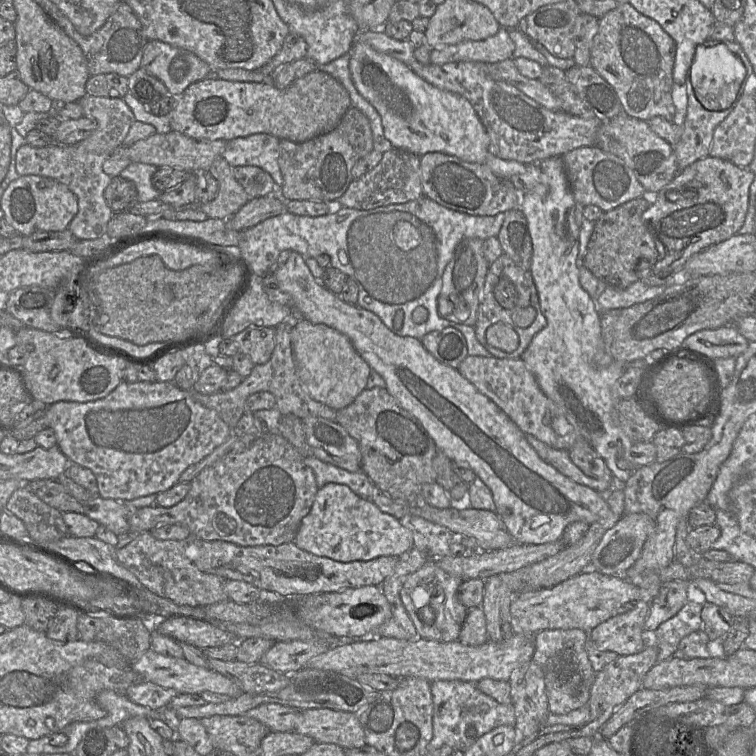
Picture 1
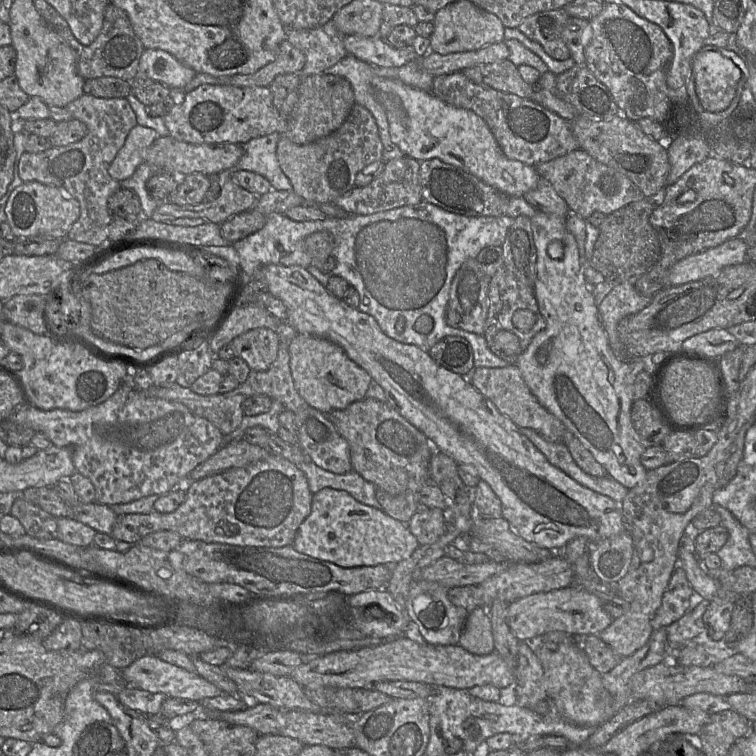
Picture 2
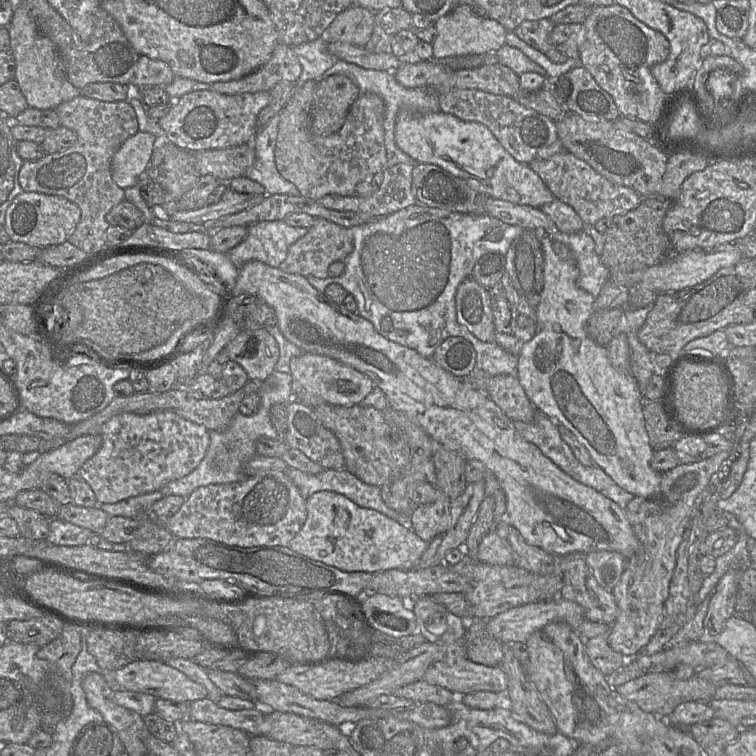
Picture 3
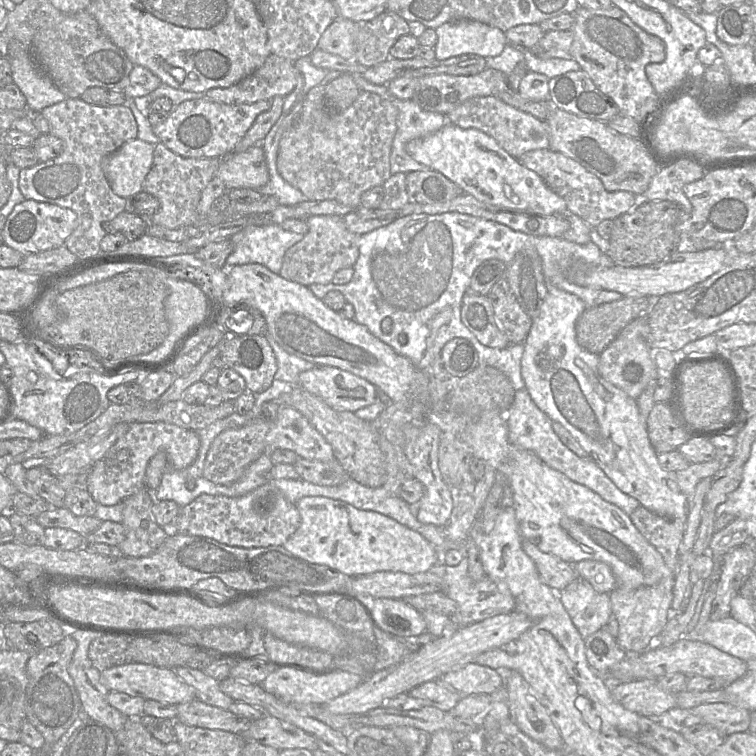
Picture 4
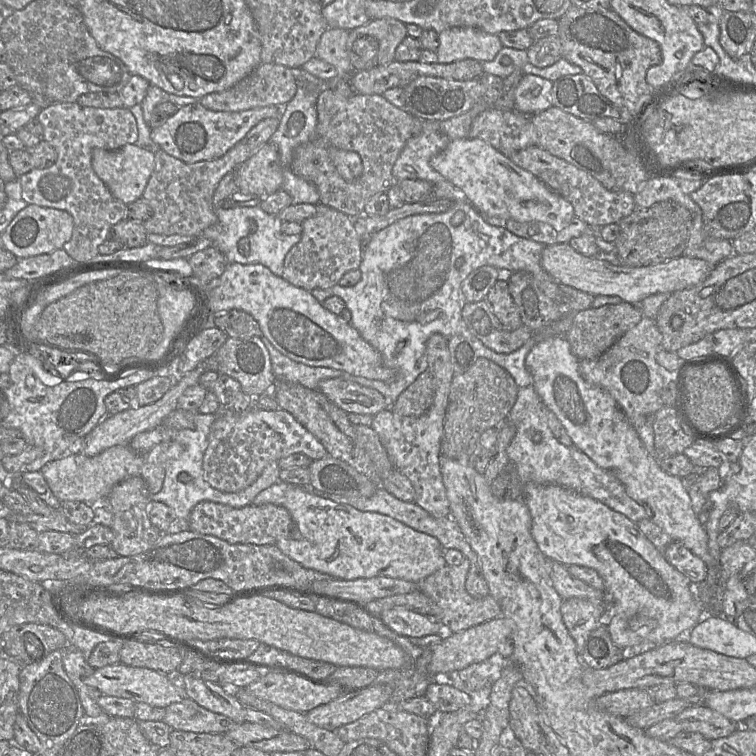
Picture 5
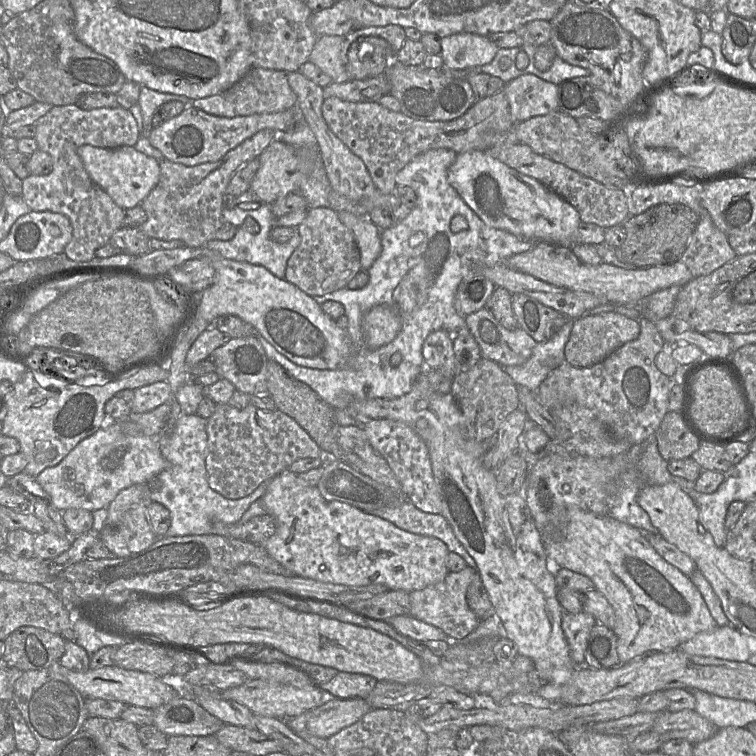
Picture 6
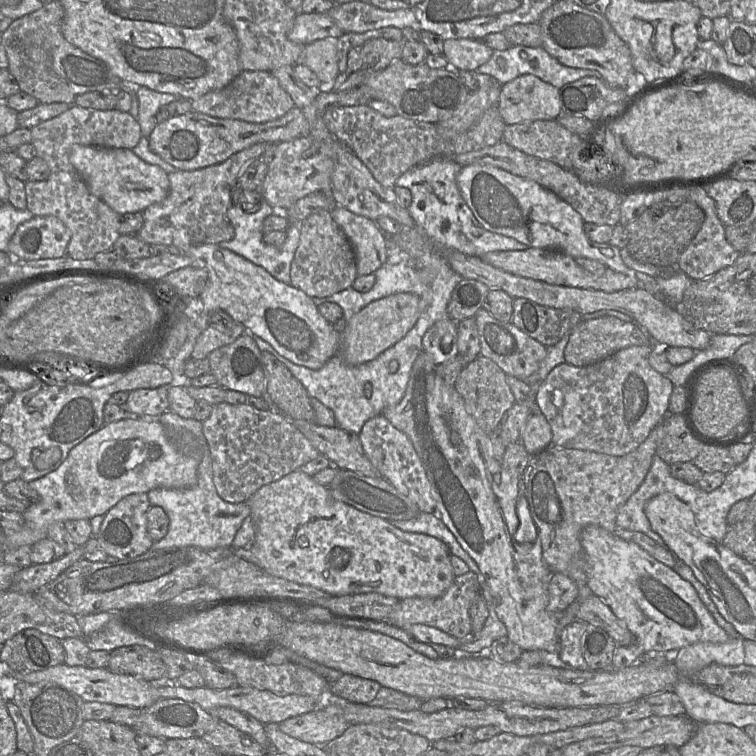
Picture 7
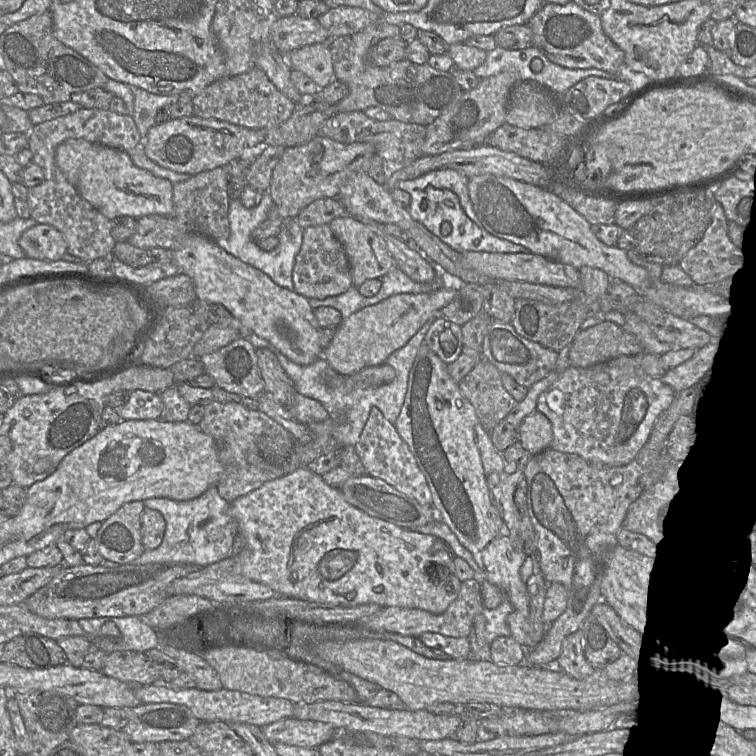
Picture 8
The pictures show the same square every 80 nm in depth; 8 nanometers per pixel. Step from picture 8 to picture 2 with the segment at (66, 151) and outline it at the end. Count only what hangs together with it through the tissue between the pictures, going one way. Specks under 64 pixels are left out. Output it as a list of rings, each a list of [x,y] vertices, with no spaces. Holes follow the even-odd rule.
[[[137,124],[129,132],[123,147],[108,168],[110,176],[121,182],[130,178],[144,162],[143,150],[149,147],[159,134],[152,128]]]

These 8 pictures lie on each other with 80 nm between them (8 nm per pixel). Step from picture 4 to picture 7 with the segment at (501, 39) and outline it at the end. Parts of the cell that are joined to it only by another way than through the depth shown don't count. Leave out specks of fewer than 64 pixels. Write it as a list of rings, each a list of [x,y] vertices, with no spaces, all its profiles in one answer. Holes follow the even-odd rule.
[[[471,38],[443,40],[443,43],[443,55],[456,71],[476,71],[488,62],[494,51],[479,40]]]

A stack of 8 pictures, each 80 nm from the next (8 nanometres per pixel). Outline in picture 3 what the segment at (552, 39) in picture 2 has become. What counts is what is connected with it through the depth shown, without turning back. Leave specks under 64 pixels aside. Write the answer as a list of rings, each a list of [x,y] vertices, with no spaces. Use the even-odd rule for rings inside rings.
[[[550,18],[523,21],[513,32],[525,43],[545,54],[555,63],[563,63],[568,58],[550,43],[550,33],[555,24]]]

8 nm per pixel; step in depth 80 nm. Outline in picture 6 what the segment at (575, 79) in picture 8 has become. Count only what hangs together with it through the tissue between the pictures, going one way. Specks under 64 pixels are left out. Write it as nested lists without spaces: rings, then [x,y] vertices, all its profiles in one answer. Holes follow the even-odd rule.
[[[526,43],[522,44],[522,47],[520,46],[520,51],[524,51],[529,56],[529,63],[527,65],[526,71],[522,71],[522,75],[533,74],[556,85],[567,79],[590,76],[590,71],[588,69],[571,65],[559,56],[555,57],[551,67],[548,70],[538,70],[534,64],[534,55],[537,47],[538,46]]]

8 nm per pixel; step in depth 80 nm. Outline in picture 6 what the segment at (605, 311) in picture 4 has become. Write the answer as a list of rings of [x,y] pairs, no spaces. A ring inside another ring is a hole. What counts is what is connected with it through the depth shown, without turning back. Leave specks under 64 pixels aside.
[[[617,312],[585,315],[574,320],[570,338],[565,346],[565,361],[575,367],[593,366],[627,342],[638,338],[640,323]]]

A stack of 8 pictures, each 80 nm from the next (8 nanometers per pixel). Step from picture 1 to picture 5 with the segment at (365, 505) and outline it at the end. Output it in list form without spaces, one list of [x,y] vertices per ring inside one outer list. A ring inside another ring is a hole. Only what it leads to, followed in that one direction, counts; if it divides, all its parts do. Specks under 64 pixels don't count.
[[[289,484],[282,504],[291,515],[288,533],[275,545],[307,569],[340,580],[386,576],[414,583],[446,565],[440,542],[425,533],[376,512],[362,512]]]

